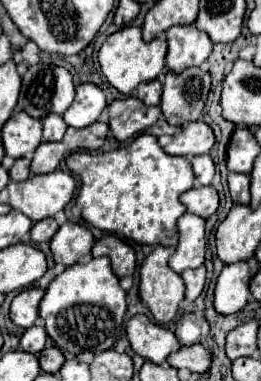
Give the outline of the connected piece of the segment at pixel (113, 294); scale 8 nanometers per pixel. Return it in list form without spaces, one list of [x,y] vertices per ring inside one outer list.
[[[106,256],[68,266],[50,282],[40,302],[40,316],[46,322],[48,336],[56,342],[60,350],[72,356],[78,356],[86,350],[98,354],[112,348],[122,328],[124,314],[126,292],[120,288],[118,276],[114,276],[110,260],[106,260]]]

